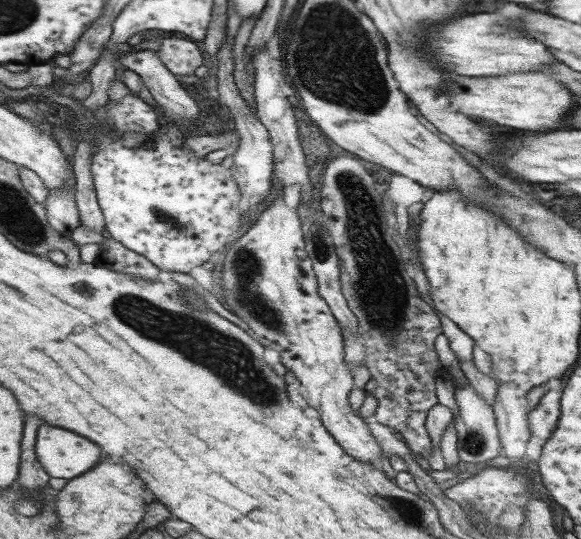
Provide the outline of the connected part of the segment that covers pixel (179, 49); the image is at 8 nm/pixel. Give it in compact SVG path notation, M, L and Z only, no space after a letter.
M160 38L159 56L176 75L190 76L205 64L205 56L198 42L190 38Z

